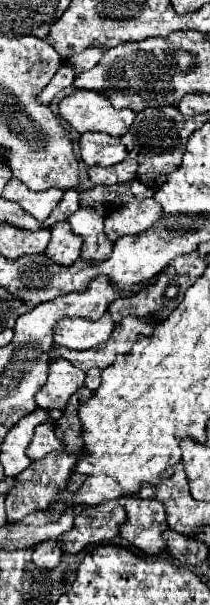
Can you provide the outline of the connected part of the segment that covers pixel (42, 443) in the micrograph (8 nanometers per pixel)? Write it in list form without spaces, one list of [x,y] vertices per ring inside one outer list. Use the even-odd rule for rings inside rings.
[[[49,421],[35,429],[35,435],[25,453],[31,461],[37,461],[37,459],[43,459],[51,451],[63,451],[63,449],[65,449],[63,441],[59,441],[59,437],[55,435],[55,425]]]

